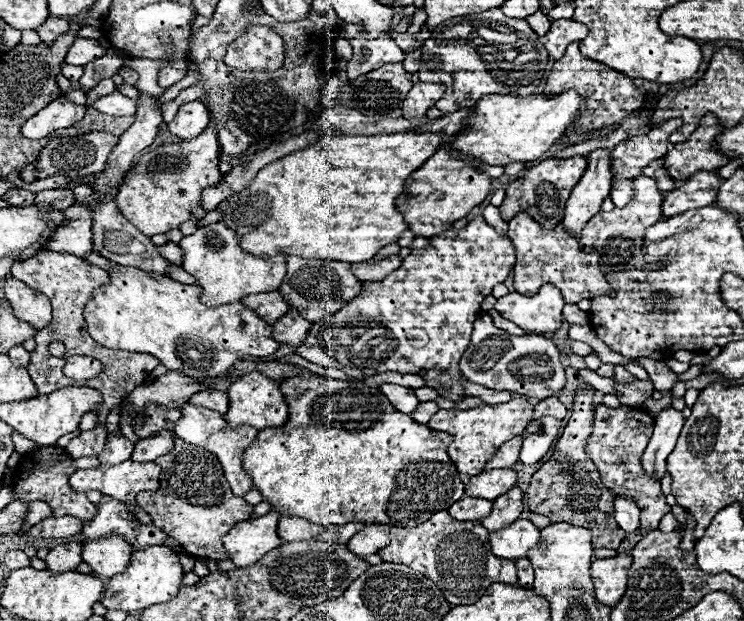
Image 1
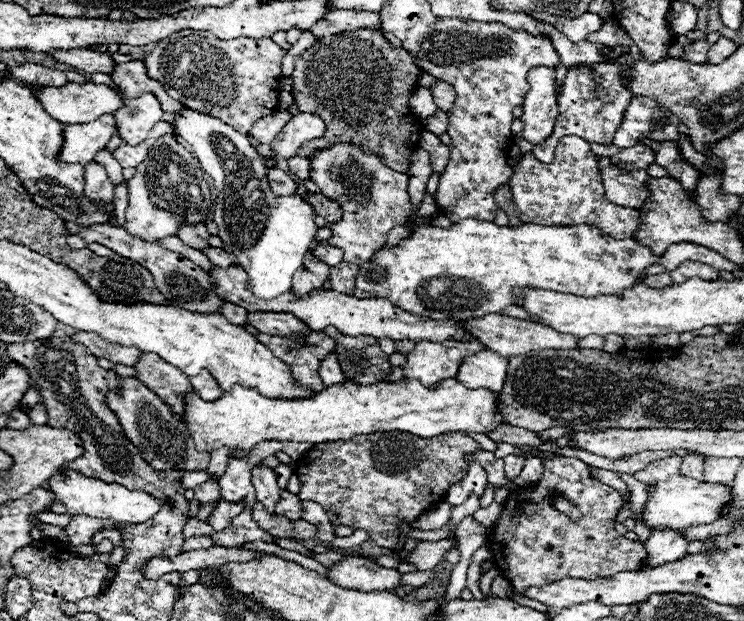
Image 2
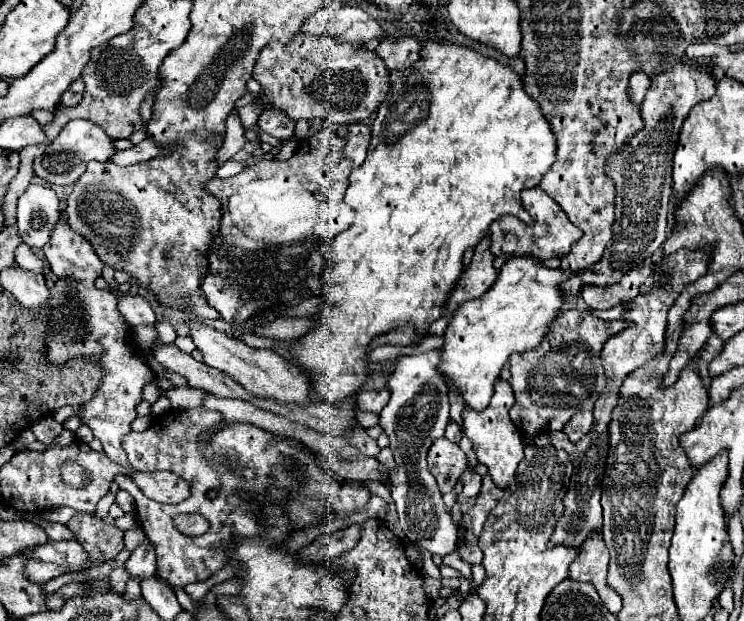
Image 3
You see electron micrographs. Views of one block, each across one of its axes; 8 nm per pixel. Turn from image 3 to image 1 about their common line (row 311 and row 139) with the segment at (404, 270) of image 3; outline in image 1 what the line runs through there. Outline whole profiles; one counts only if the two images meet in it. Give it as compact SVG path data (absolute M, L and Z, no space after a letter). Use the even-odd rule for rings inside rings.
M442 132L324 136L304 150L292 152L264 166L250 186L236 194L234 202L224 200L220 204L224 210L224 218L220 222L238 234L240 246L246 252L256 256L276 256L284 252L318 260L372 260L380 248L396 244L400 234L408 230L404 214L396 208L396 198L402 194L404 180L436 152L442 138Z

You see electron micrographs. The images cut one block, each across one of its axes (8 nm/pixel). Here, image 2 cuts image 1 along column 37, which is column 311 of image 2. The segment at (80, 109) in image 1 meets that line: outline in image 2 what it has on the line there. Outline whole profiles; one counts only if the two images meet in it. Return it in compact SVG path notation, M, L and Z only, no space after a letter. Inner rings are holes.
M298 112L296 116L292 116L292 120L278 132L278 136L270 142L270 148L274 150L276 156L288 160L292 156L296 156L298 148L306 142L306 140L314 140L320 138L326 130L326 124L322 122L322 118L318 118L316 114L306 114L306 112Z

